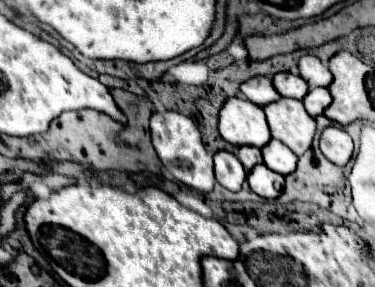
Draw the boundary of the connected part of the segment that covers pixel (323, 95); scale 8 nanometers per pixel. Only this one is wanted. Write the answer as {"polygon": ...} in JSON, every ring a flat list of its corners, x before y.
{"polygon":[[328,87,310,89,308,95,304,97,304,107,312,117,318,117,330,103,332,103,332,95,330,95]]}

